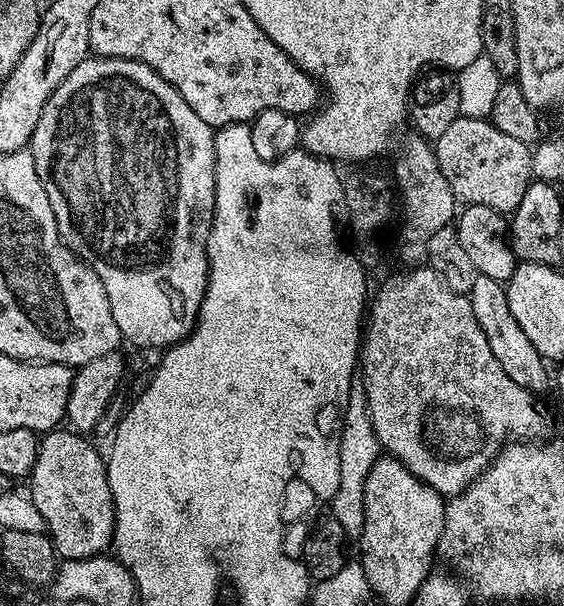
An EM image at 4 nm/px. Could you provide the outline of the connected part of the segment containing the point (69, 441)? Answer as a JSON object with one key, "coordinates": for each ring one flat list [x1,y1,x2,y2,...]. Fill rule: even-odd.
{"coordinates":[[55,430,45,433,38,442,38,457,28,477,30,501,40,510,46,523,45,531,54,544,55,553,62,560,86,560,105,553,114,539,114,499,108,486,106,460,93,449,85,435,73,430]]}

